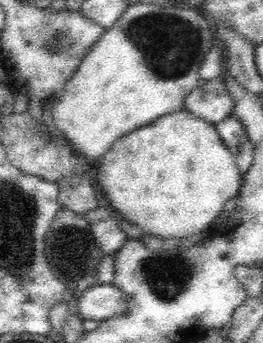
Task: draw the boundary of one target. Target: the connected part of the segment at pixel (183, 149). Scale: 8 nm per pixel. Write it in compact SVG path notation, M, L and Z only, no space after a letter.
M186 109L150 125L152 129L136 129L134 133L128 133L128 137L120 137L110 151L100 156L97 179L102 193L126 221L136 223L148 235L182 239L204 229L207 231L242 185L243 175L232 152L224 145L214 125L190 115Z

